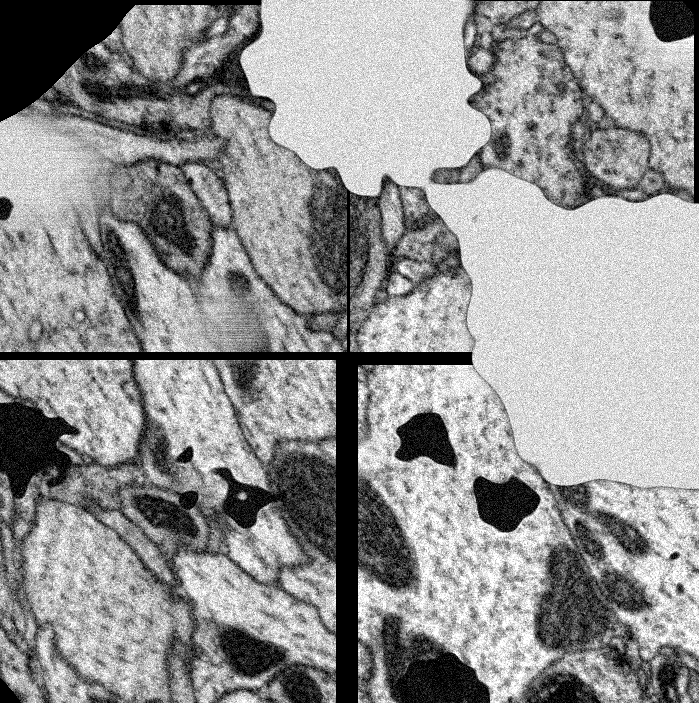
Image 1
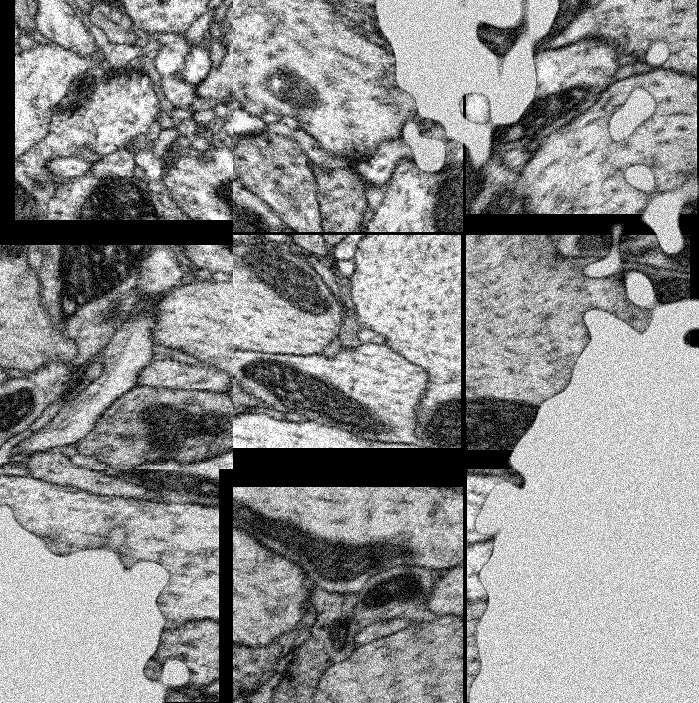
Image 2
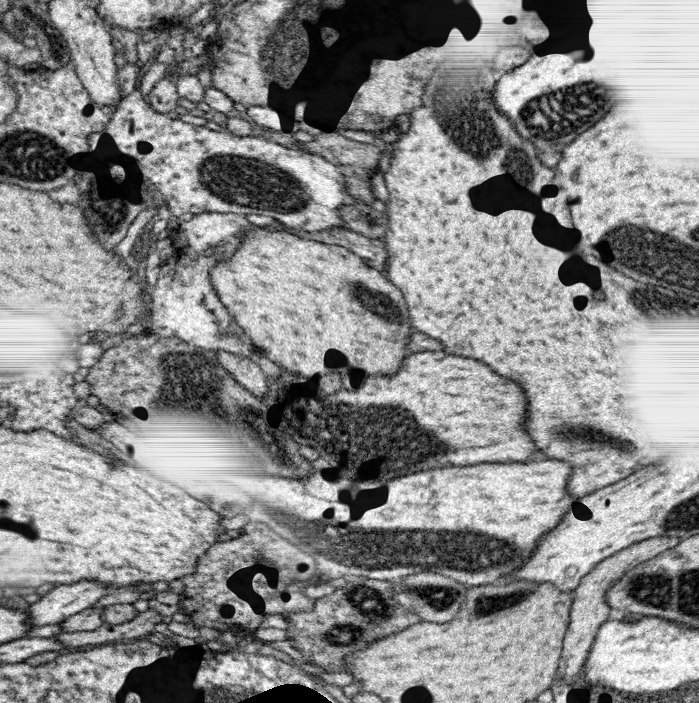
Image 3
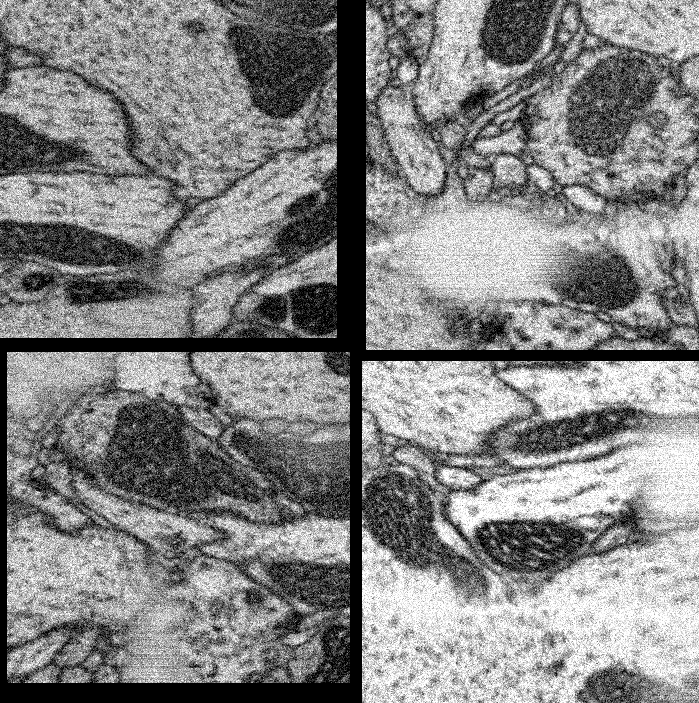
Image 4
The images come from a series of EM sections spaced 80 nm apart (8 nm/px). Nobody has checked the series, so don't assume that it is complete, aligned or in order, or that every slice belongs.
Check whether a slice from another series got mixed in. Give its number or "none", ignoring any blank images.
none

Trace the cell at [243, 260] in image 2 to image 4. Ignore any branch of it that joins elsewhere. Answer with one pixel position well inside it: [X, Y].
[267, 369]

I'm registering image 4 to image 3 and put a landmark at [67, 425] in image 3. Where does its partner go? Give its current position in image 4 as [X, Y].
[28, 482]

